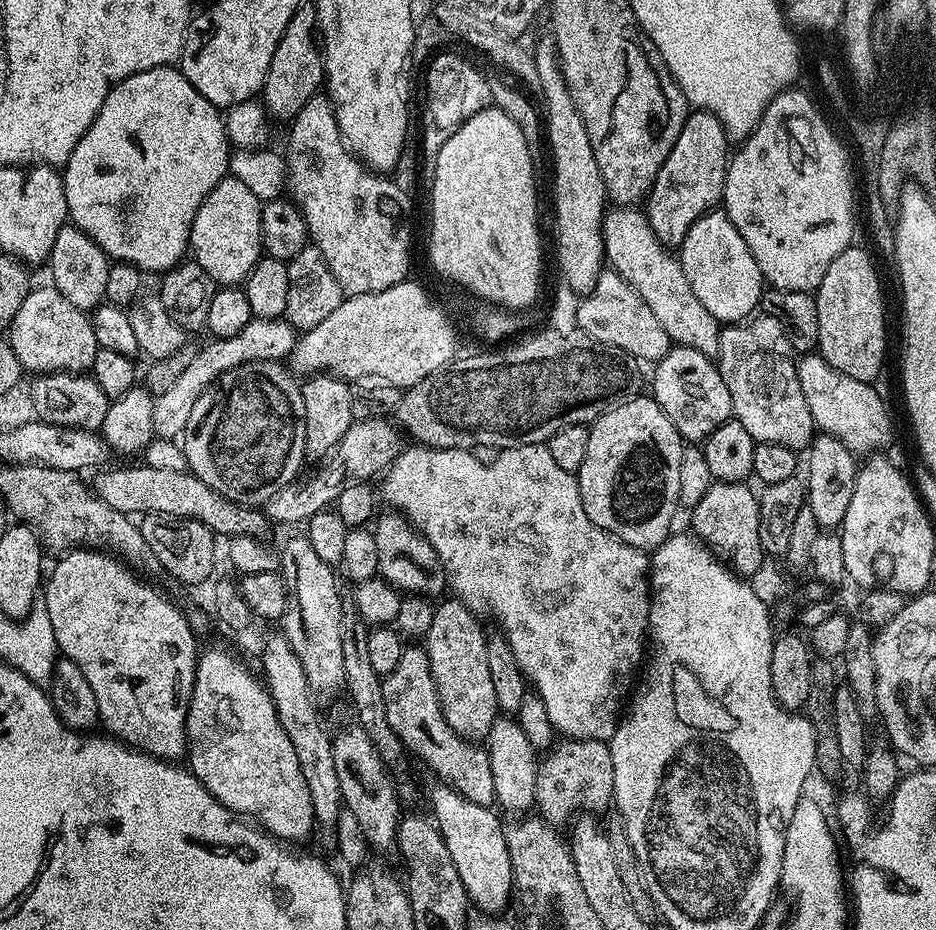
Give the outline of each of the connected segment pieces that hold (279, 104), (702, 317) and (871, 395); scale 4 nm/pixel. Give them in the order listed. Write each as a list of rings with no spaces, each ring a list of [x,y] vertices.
[[[301,3],[298,11],[290,18],[290,22],[274,50],[274,58],[270,58],[270,70],[264,79],[262,103],[269,117],[276,119],[277,116],[278,119],[284,120],[284,122],[290,122],[296,117],[298,110],[302,110],[302,106],[306,106],[306,102],[310,102],[310,98],[321,91],[322,85],[325,83],[324,57],[321,45],[318,43],[317,32],[315,3]]]
[[[612,206],[605,211],[604,255],[611,271],[617,272],[626,283],[638,292],[643,302],[650,306],[651,313],[658,318],[662,329],[666,330],[673,345],[693,348],[702,354],[715,358],[718,354],[721,321],[716,320],[714,314],[710,314],[710,310],[706,310],[706,306],[702,306],[702,302],[698,302],[694,290],[690,290],[690,282],[686,282],[686,274],[682,270],[679,259],[656,237],[647,215],[639,207]]]
[[[804,354],[796,360],[798,382],[810,406],[817,429],[838,438],[857,457],[879,453],[892,440],[892,420],[884,400],[866,380],[850,378],[825,362],[819,354]]]

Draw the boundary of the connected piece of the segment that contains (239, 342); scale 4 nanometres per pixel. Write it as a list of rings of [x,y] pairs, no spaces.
[[[253,318],[248,325],[243,326],[238,334],[220,339],[209,339],[209,344],[197,354],[196,357],[189,359],[182,370],[182,374],[175,380],[174,386],[161,396],[154,399],[154,433],[160,438],[176,438],[183,433],[186,422],[190,422],[190,410],[194,410],[194,402],[198,402],[200,395],[219,380],[222,374],[242,366],[246,362],[258,362],[259,360],[279,360],[291,357],[292,352],[296,349],[298,339],[297,329],[288,323],[287,319],[278,320],[258,320]]]

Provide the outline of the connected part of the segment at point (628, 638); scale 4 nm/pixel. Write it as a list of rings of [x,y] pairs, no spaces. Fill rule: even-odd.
[[[523,444],[522,446],[514,446],[513,448],[506,448],[495,453],[496,456],[492,461],[487,464],[484,460],[479,460],[475,451],[466,448],[425,448],[423,446],[411,446],[412,448],[405,447],[396,455],[390,467],[383,473],[382,481],[384,480],[384,496],[382,492],[382,500],[384,500],[389,509],[395,510],[400,515],[406,517],[412,526],[419,530],[422,535],[430,542],[430,546],[434,546],[434,550],[438,554],[440,564],[444,567],[444,574],[446,577],[447,587],[450,589],[451,595],[457,600],[461,600],[468,609],[475,613],[477,617],[484,618],[484,615],[489,612],[494,619],[500,623],[499,631],[510,642],[510,650],[514,652],[514,658],[520,671],[524,674],[524,679],[529,685],[538,693],[542,698],[542,706],[546,706],[546,714],[550,718],[552,727],[556,729],[561,737],[571,738],[573,740],[602,740],[605,742],[611,741],[612,736],[616,733],[616,725],[622,719],[622,711],[620,707],[625,707],[626,701],[629,699],[630,693],[634,688],[634,681],[637,679],[636,667],[641,667],[642,661],[646,656],[646,633],[648,631],[648,605],[650,603],[650,560],[641,549],[630,546],[626,542],[622,542],[617,536],[611,536],[606,530],[602,530],[594,522],[590,522],[590,518],[586,514],[586,510],[582,506],[582,498],[580,497],[580,482],[573,473],[562,470],[562,466],[558,466],[554,462],[554,458],[550,454],[547,444]]]

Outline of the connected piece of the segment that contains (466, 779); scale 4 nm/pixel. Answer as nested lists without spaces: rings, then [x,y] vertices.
[[[405,647],[402,658],[398,658],[398,666],[394,666],[392,673],[383,677],[382,683],[386,698],[386,718],[405,749],[413,757],[416,755],[422,763],[428,764],[439,783],[450,785],[458,790],[458,794],[470,798],[470,802],[495,805],[494,774],[490,771],[488,753],[479,743],[463,740],[446,722],[438,690],[430,674],[428,655],[423,647]]]

